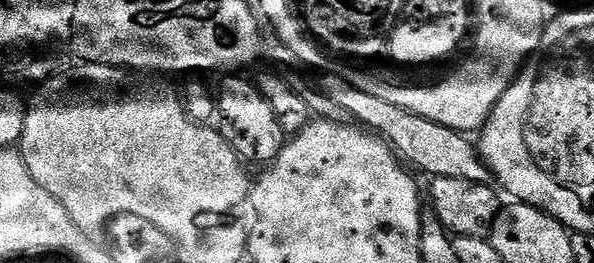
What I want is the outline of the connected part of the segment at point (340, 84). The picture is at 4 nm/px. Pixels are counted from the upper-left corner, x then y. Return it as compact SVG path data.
M340 74L324 77L320 88L337 105L347 109L363 129L385 140L407 165L413 166L419 173L427 172L430 178L460 178L477 184L491 183L490 168L482 161L482 153L469 135L440 126L428 118L420 118L420 114L412 114L400 106L392 106L392 102L384 102L384 98L376 98L376 94L368 94L352 86Z

